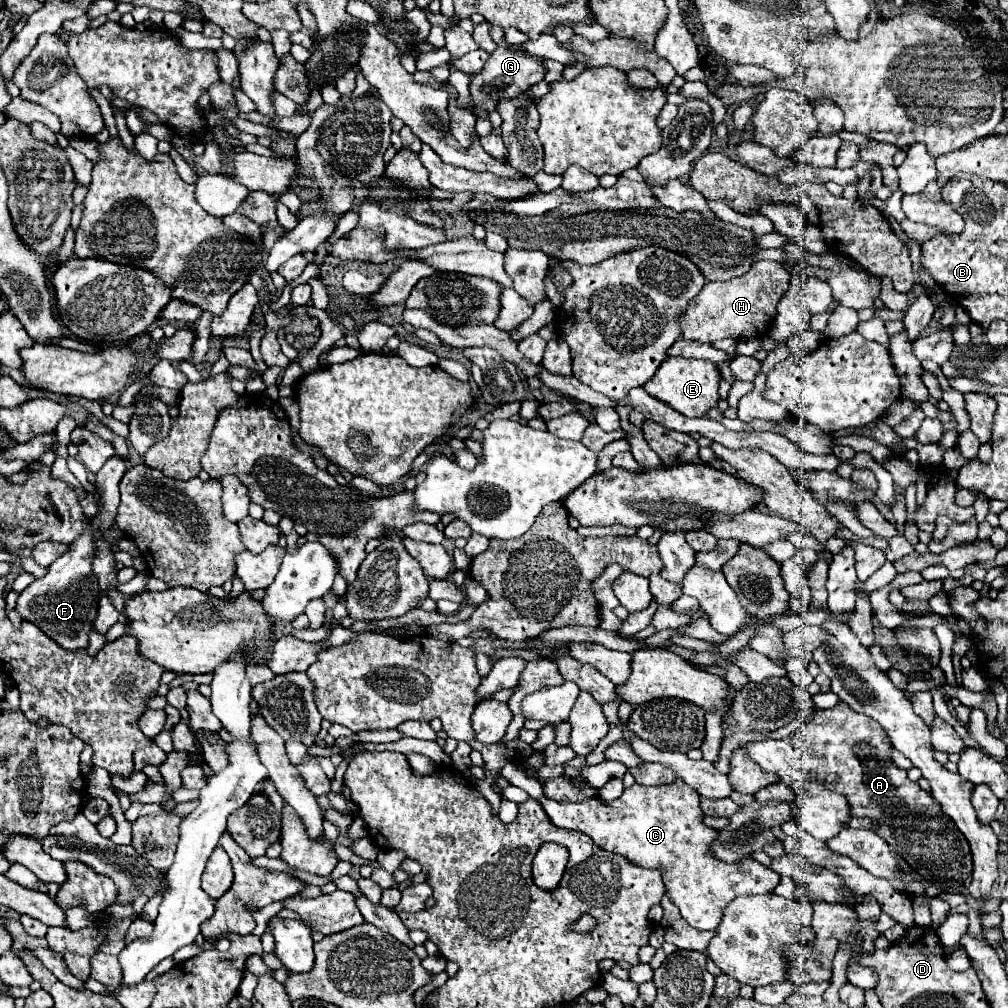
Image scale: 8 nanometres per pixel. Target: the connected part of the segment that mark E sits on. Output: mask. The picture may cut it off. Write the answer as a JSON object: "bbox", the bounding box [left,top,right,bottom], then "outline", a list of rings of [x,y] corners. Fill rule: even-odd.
{"bbox":[644,356,720,416],"outline":[[[670,356],[662,362],[652,380],[644,384],[644,390],[662,402],[668,402],[674,410],[686,416],[706,416],[710,408],[714,408],[720,400],[720,370],[710,360],[686,360],[682,356]]]}

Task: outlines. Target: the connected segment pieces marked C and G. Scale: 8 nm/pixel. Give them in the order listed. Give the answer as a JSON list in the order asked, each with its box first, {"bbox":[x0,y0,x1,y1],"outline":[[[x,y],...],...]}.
[{"bbox":[500,762,780,930],"outline":[[[506,762],[500,768],[500,774],[514,786],[526,790],[534,800],[542,804],[552,824],[568,830],[578,830],[588,834],[600,848],[616,852],[630,862],[644,868],[660,868],[666,894],[678,906],[684,920],[698,930],[714,930],[722,920],[724,908],[736,896],[752,896],[772,892],[780,876],[774,870],[768,870],[754,858],[742,860],[742,864],[726,864],[710,854],[712,838],[716,830],[700,822],[700,794],[692,790],[684,780],[676,780],[666,786],[642,786],[634,784],[626,788],[622,798],[604,802],[602,798],[592,798],[590,802],[556,802],[544,798],[542,786],[538,780],[528,778],[524,770],[516,764]]]},{"bbox":[470,44,546,118],"outline":[[[522,44],[520,46],[498,46],[490,54],[484,66],[484,72],[480,72],[470,82],[472,102],[480,108],[478,116],[486,118],[488,110],[496,110],[496,102],[500,98],[512,98],[512,96],[518,96],[520,92],[526,92],[530,86],[538,84],[544,78],[544,74],[546,74],[546,68],[542,64],[542,58],[536,54],[530,54]]]}]

